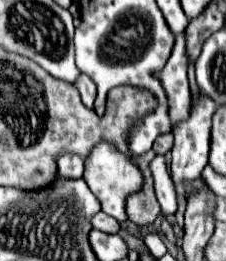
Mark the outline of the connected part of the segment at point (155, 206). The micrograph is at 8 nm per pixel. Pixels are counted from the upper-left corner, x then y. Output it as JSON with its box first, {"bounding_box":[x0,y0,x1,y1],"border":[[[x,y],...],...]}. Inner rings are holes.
{"bounding_box":[127,149,161,225],"border":[[[151,149],[150,152],[143,154],[143,157],[135,159],[139,169],[143,171],[145,185],[143,185],[141,193],[129,197],[129,201],[127,201],[127,215],[129,215],[129,221],[133,221],[137,225],[149,225],[161,213],[157,197],[155,197],[155,189],[153,189],[153,175],[149,171],[149,161],[152,161],[155,156],[156,153]]]}

